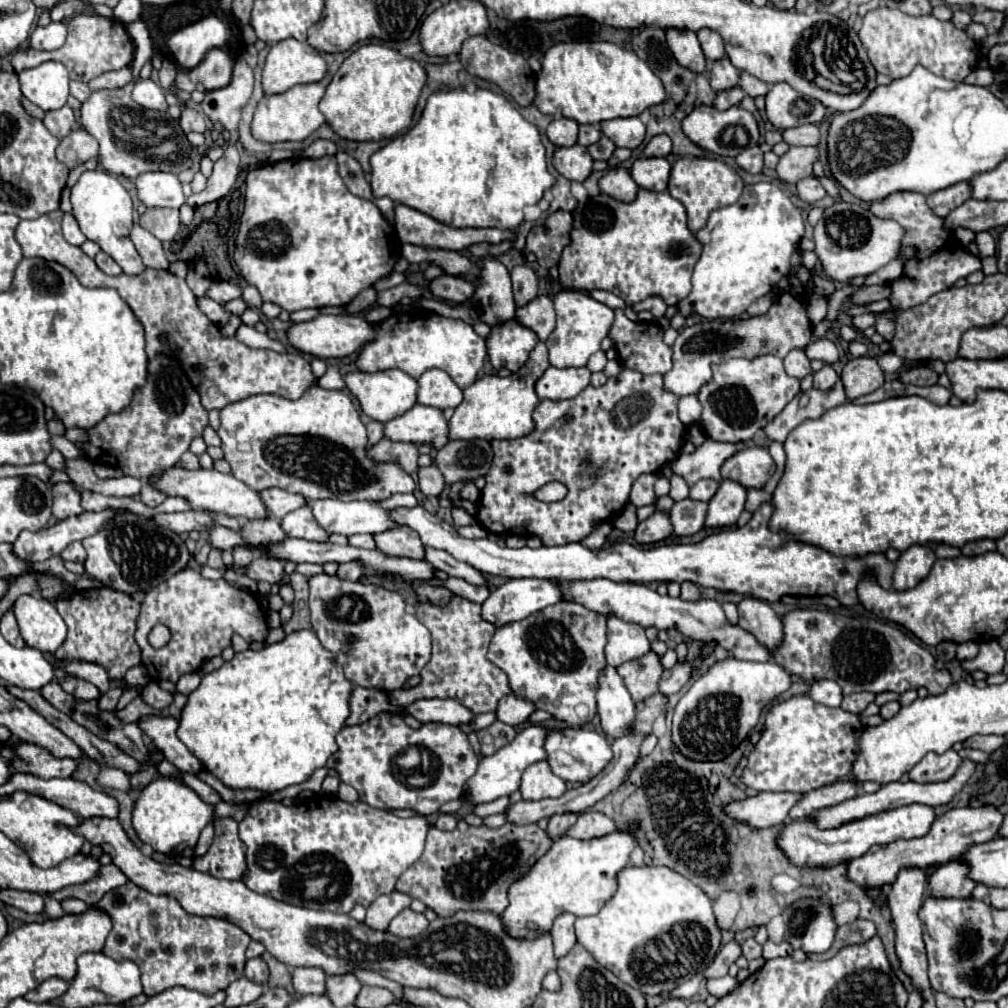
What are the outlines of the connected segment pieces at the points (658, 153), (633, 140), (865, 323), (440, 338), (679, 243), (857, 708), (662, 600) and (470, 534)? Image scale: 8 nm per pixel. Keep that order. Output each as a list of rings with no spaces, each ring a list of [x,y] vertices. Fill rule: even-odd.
[[[656,135],[644,147],[646,157],[666,157],[672,153],[672,139],[668,135]]]
[[[638,117],[630,119],[610,119],[600,123],[602,135],[614,141],[616,147],[626,147],[626,149],[636,149],[644,141],[646,127]]]
[[[863,313],[861,315],[852,318],[852,325],[859,331],[863,331],[866,328],[873,326],[876,321],[874,315],[870,313]]]
[[[408,309],[392,313],[388,319],[374,325],[376,337],[368,341],[356,359],[360,371],[376,373],[386,369],[402,369],[406,375],[418,379],[426,369],[442,369],[446,371],[452,381],[464,389],[476,381],[478,371],[486,359],[486,343],[480,335],[474,333],[472,325],[442,317],[434,311],[422,309]]]
[[[640,189],[634,201],[622,203],[602,193],[582,207],[582,215],[580,207],[576,207],[572,215],[574,223],[570,231],[570,243],[564,247],[558,263],[560,285],[564,289],[574,291],[604,289],[618,295],[626,303],[638,303],[644,301],[646,297],[658,295],[666,301],[666,305],[676,305],[688,297],[692,269],[700,257],[702,245],[698,243],[694,233],[686,227],[686,209],[678,199],[670,197],[666,191],[656,193]]]
[[[854,693],[854,695],[846,695],[842,699],[842,709],[848,711],[848,713],[862,713],[866,709],[868,703],[874,701],[874,693]]]
[[[592,579],[592,581],[560,581],[560,591],[564,601],[580,603],[586,609],[600,613],[600,615],[614,615],[622,621],[632,621],[642,627],[656,627],[656,629],[678,629],[690,639],[696,641],[716,641],[720,647],[734,653],[736,659],[750,659],[750,661],[770,661],[772,655],[762,647],[754,635],[748,631],[742,631],[738,625],[730,625],[724,617],[722,607],[716,601],[704,599],[704,601],[682,601],[668,595],[658,595],[654,589],[638,583],[614,583],[610,579]]]
[[[474,523],[474,525],[466,525],[466,527],[458,527],[458,533],[460,533],[462,537],[468,537],[468,539],[488,537],[488,531],[486,531],[482,525],[478,525],[478,523]]]

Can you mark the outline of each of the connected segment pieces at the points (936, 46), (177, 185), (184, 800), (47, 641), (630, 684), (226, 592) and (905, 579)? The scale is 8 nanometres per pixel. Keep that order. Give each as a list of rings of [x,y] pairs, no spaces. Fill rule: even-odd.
[[[880,7],[866,13],[858,35],[874,69],[890,79],[906,77],[916,65],[922,65],[944,79],[962,81],[978,63],[976,43],[966,35],[966,31],[956,29],[950,21],[938,21],[932,15],[912,17],[898,9]]]
[[[146,171],[136,177],[138,199],[146,207],[174,207],[178,209],[186,197],[182,193],[182,183],[174,173],[166,171]]]
[[[154,779],[148,787],[140,791],[136,799],[132,825],[142,843],[150,845],[158,853],[180,853],[186,847],[194,847],[200,831],[212,823],[214,807],[204,803],[190,787],[182,787],[182,783],[174,783],[174,779]]]
[[[20,595],[12,607],[20,635],[28,647],[54,653],[66,639],[66,623],[54,603],[36,595]]]
[[[652,651],[642,659],[634,659],[634,663],[624,663],[622,667],[618,667],[618,675],[622,677],[636,705],[644,703],[644,699],[652,697],[658,691],[658,679],[662,671],[664,669],[660,665],[660,657]]]
[[[184,569],[178,575],[152,587],[144,595],[142,611],[138,617],[136,641],[142,649],[142,663],[146,665],[150,679],[154,681],[168,679],[176,683],[184,673],[194,673],[202,667],[206,659],[220,655],[230,645],[230,639],[234,633],[244,637],[248,643],[266,639],[268,635],[266,615],[258,605],[256,597],[252,599],[248,593],[234,589],[224,579],[210,581],[210,579],[204,579],[196,569]],[[158,623],[166,625],[172,637],[164,647],[154,649],[148,643],[148,633]]]
[[[914,545],[906,549],[896,561],[894,589],[904,591],[904,589],[916,587],[930,573],[930,567],[934,565],[934,561],[936,561],[936,555],[926,545]]]

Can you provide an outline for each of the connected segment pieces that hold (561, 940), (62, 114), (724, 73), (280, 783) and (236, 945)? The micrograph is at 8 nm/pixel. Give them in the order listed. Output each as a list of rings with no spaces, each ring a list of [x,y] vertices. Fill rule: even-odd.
[[[562,913],[560,917],[556,917],[554,927],[550,931],[552,939],[554,939],[554,955],[560,959],[564,957],[574,945],[576,945],[576,935],[574,935],[574,915],[570,913]]]
[[[64,105],[62,109],[56,109],[56,111],[46,111],[42,123],[46,125],[46,129],[58,137],[58,139],[64,139],[70,131],[72,131],[72,125],[74,125],[74,113],[68,105]]]
[[[728,57],[714,61],[714,67],[710,71],[710,85],[714,91],[726,91],[730,87],[736,87],[738,81],[740,81],[740,71],[730,63]]]
[[[294,631],[284,641],[262,651],[236,653],[232,661],[204,675],[200,687],[188,695],[176,735],[226,787],[274,793],[288,785],[304,783],[338,751],[334,737],[350,715],[350,691],[350,681],[334,663],[334,655],[320,645],[314,631]]]
[[[128,881],[122,887],[116,887],[114,891],[108,891],[94,907],[104,911],[112,919],[112,931],[102,947],[102,953],[118,961],[134,961],[140,967],[144,993],[148,997],[172,987],[186,987],[204,995],[214,995],[216,991],[226,989],[232,981],[244,975],[246,949],[252,939],[230,921],[188,915],[176,899],[170,899],[166,895],[152,895],[134,885],[132,881]]]

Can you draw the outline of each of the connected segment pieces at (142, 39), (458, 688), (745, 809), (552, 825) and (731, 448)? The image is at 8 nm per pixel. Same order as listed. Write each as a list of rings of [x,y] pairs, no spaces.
[[[142,19],[134,21],[130,27],[128,27],[128,33],[130,33],[130,39],[134,43],[134,61],[130,63],[130,69],[134,71],[134,77],[138,77],[138,69],[152,59],[152,41],[150,41],[150,35],[148,35],[148,27]]]
[[[454,597],[444,607],[434,607],[428,601],[422,601],[416,609],[416,617],[424,623],[432,633],[432,659],[422,669],[420,685],[410,689],[390,691],[388,701],[394,705],[410,705],[418,699],[454,699],[472,713],[488,713],[496,711],[498,701],[510,693],[508,677],[504,671],[494,667],[488,659],[488,645],[496,631],[490,623],[482,623],[480,605],[470,603],[468,599]]]
[[[788,791],[786,793],[758,793],[754,797],[728,803],[724,811],[740,823],[746,823],[756,829],[764,829],[764,827],[784,823],[790,807],[800,797],[802,795],[794,795]]]
[[[554,815],[554,817],[548,821],[548,829],[546,829],[548,837],[550,837],[552,841],[564,837],[566,831],[576,823],[576,817],[578,817],[578,815]]]
[[[706,439],[690,455],[680,453],[672,461],[672,471],[674,475],[680,475],[690,487],[700,479],[722,481],[720,477],[722,463],[742,447],[744,443],[718,443],[714,439]]]

